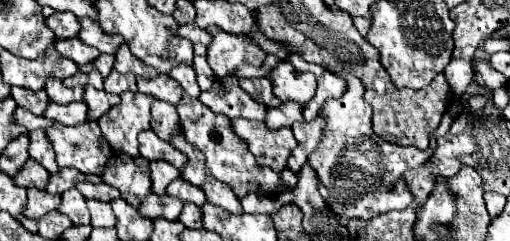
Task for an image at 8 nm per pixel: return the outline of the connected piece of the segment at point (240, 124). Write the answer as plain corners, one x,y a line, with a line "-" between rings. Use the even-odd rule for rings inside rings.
233,119
231,129
239,139
249,145
249,151
255,155
259,167
271,167
275,173
281,173
287,165
287,157
295,149
297,141
293,131
277,129
271,131
261,121
247,121
247,119

